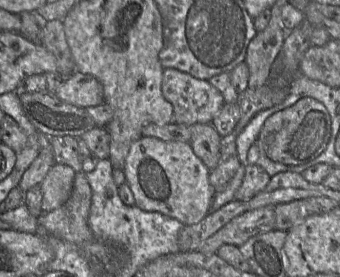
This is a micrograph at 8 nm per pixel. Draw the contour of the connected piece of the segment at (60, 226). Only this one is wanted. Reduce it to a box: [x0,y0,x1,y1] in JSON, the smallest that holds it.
[38,173,94,247]

